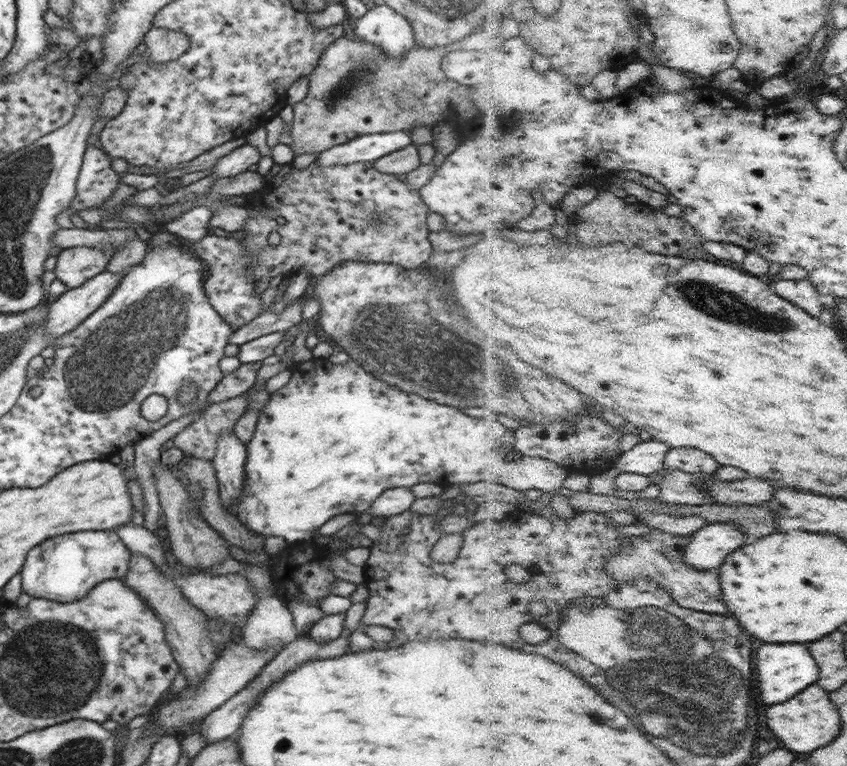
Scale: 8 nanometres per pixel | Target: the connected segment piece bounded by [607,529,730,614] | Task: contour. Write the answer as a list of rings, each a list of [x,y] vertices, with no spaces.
[[[654,529],[646,536],[628,537],[629,543],[607,562],[607,569],[620,582],[651,576],[682,605],[694,610],[714,614],[730,614],[730,608],[720,596],[721,570],[700,570],[686,560],[687,548],[692,544],[693,535],[679,537],[662,529]]]

